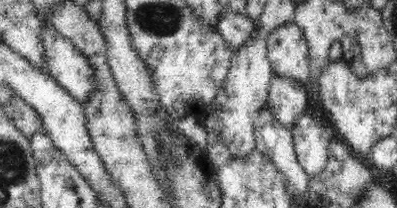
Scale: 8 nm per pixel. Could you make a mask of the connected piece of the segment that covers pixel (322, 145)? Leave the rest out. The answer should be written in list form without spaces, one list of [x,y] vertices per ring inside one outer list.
[[[306,109],[293,126],[292,136],[298,162],[309,176],[319,175],[324,170],[331,131],[331,127],[321,125],[311,109]]]

